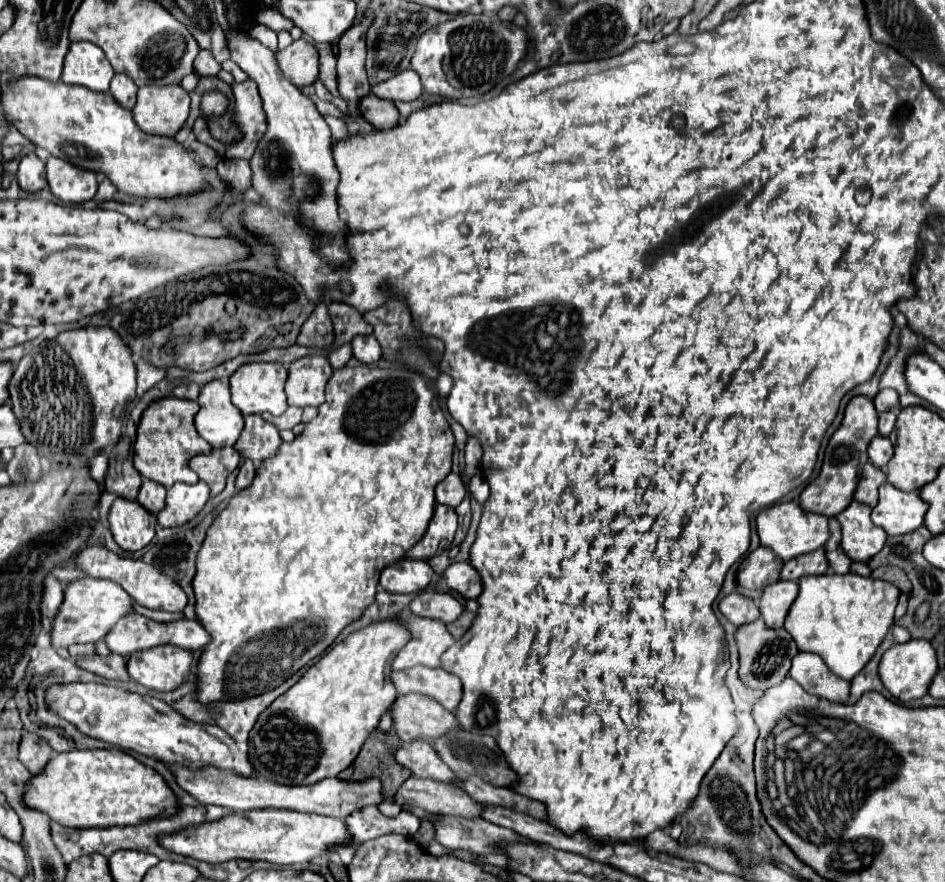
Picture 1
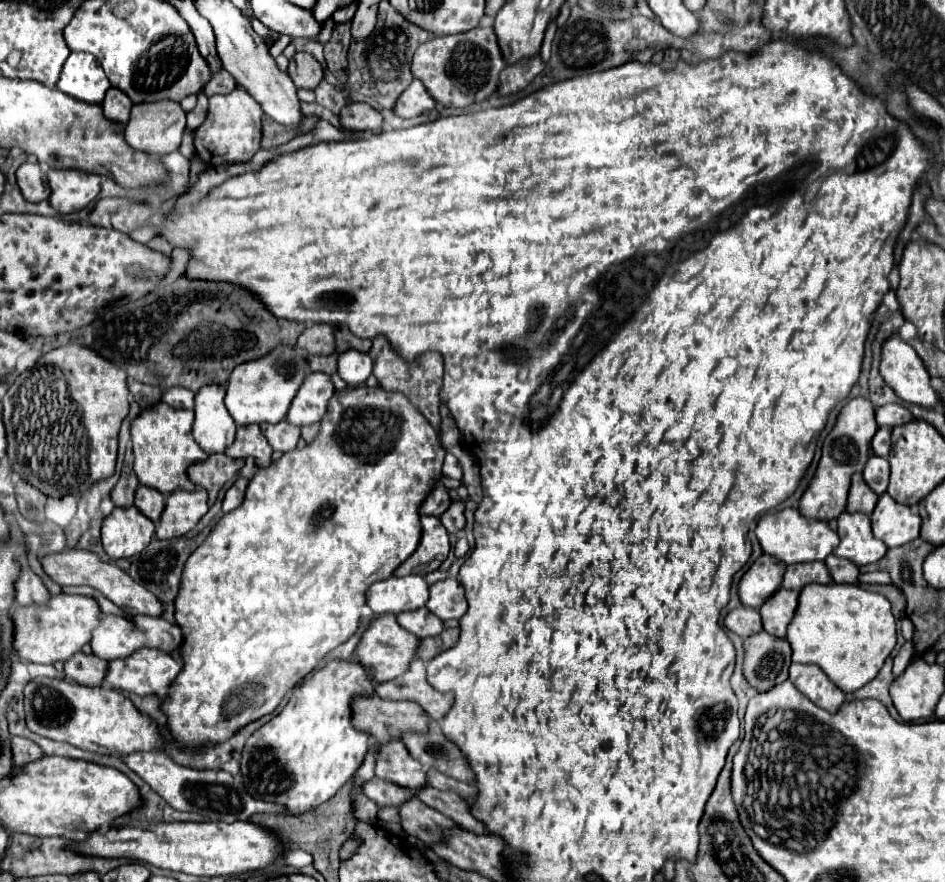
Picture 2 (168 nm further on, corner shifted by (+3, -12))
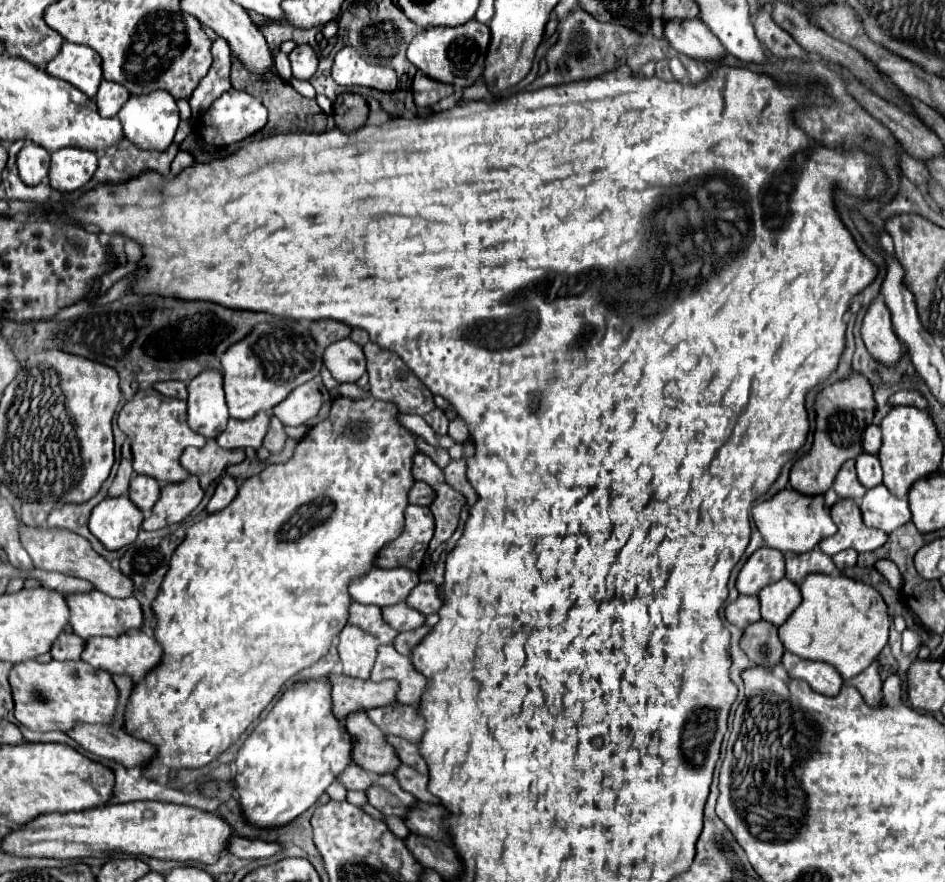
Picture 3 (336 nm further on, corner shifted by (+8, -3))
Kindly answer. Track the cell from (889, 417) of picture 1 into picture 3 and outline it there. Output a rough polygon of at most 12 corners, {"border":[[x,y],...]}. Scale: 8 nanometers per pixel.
{"border":[[870,425],[862,443],[866,453],[876,455],[882,445],[880,427]]}

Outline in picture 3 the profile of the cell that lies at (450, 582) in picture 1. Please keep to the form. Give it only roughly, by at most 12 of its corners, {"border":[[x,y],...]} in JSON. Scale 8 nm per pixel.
{"border":[[418,583],[406,605],[422,615],[436,613],[442,605],[434,583]]}

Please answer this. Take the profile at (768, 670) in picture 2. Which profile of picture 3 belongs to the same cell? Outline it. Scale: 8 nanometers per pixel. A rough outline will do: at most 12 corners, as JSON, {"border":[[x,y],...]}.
{"border":[[760,619],[740,647],[752,665],[778,665],[778,627]]}

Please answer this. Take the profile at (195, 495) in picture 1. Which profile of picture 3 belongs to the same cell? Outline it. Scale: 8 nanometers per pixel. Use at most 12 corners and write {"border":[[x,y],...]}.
{"border":[[198,477],[166,483],[152,517],[154,531],[182,521],[198,507],[204,491]]}

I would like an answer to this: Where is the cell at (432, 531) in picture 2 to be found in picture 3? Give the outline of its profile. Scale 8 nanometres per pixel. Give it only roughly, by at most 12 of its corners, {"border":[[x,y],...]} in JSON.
{"border":[[408,505],[378,567],[418,571],[434,535],[428,507]]}

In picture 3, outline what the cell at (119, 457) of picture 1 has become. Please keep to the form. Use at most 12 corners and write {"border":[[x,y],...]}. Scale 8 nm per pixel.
{"border":[[122,447],[118,473],[108,489],[108,497],[128,493],[134,477],[132,453]]}

